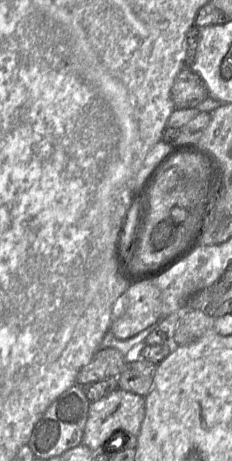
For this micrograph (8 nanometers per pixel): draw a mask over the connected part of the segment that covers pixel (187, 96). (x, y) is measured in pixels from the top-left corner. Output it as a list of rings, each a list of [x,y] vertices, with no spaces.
[[[182,68],[171,88],[176,109],[196,108],[209,96],[202,79],[191,69]]]

